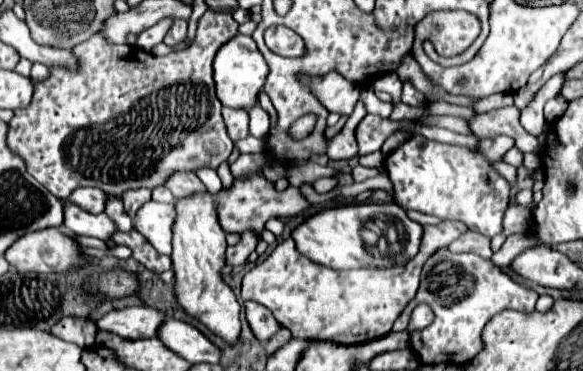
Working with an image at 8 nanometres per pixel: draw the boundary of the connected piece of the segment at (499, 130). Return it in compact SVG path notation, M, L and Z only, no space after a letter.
M504 107L490 113L480 113L474 119L470 119L470 129L474 137L496 137L496 135L508 135L516 141L516 147L522 153L536 151L540 147L538 137L530 135L518 121L520 109L518 107Z

